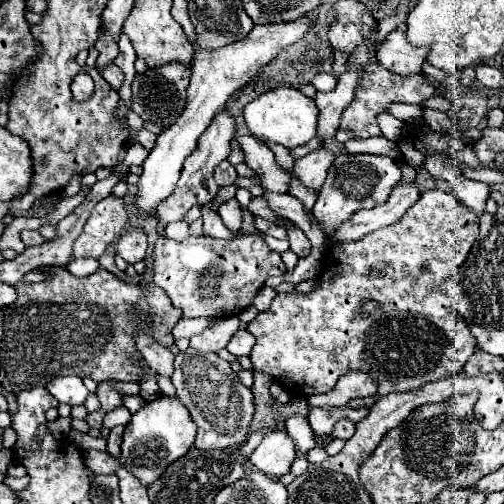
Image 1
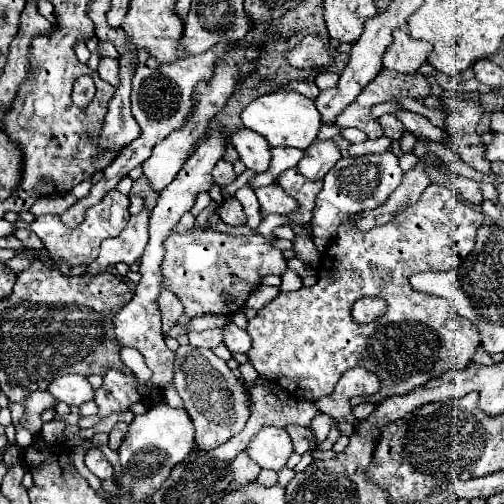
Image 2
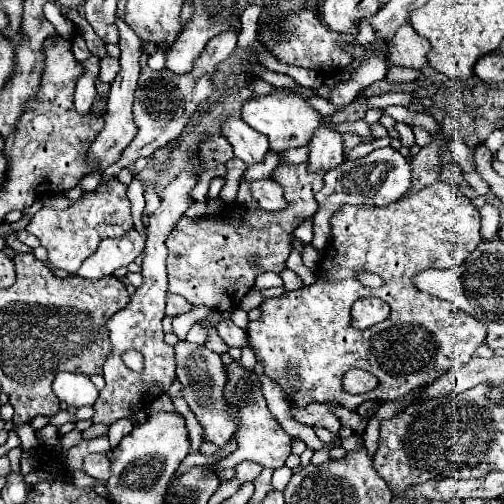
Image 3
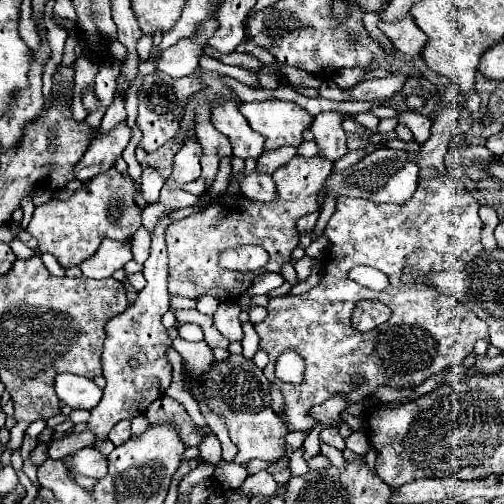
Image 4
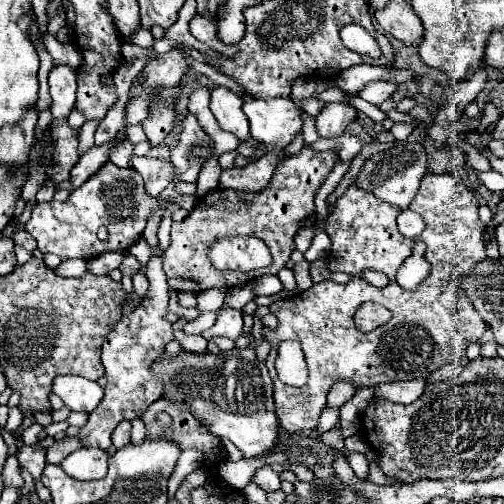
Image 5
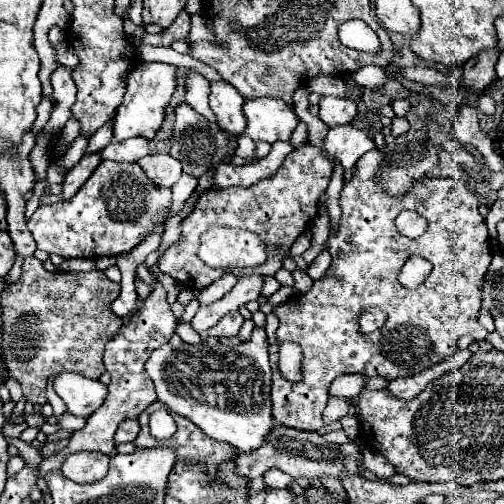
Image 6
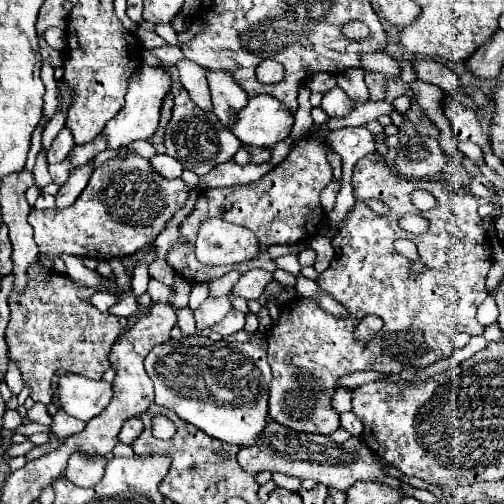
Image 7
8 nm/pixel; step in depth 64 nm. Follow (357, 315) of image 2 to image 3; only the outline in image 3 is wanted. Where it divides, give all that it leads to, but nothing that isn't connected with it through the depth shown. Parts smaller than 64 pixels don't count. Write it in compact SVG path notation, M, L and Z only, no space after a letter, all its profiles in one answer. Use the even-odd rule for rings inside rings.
M380 298L359 299L351 309L351 324L354 328L365 330L378 322L384 322L388 318L388 312L388 304Z

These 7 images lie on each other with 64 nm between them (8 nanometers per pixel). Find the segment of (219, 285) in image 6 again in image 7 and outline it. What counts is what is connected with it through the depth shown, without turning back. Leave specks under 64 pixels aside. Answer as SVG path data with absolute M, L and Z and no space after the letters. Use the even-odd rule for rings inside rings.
M232 270L232 272L224 274L222 278L214 280L214 282L210 284L210 296L222 296L222 294L228 294L228 292L234 288L234 284L238 282L240 276L242 276L242 272Z

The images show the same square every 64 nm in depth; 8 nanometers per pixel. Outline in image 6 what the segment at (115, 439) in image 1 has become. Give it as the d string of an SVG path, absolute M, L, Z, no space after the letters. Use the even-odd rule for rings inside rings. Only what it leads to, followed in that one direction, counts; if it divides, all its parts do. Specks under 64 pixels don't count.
M124 420L124 424L120 424L120 428L116 430L116 444L134 442L138 432L140 432L140 422L138 420Z

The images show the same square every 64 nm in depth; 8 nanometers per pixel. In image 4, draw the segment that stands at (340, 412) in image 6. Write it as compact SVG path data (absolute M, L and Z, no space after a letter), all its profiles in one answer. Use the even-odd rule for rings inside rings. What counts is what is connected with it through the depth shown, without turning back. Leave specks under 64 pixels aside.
M318 422L312 430L310 430L310 434L306 436L306 440L304 440L304 458L306 460L310 460L312 456L316 456L318 452L320 452L320 432L324 430L324 428L328 428L330 426L330 422Z

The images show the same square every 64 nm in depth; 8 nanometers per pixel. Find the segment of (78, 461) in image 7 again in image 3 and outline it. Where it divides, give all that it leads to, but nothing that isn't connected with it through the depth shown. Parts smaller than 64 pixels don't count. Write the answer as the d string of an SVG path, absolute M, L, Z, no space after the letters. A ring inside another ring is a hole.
M88 454L88 456L84 456L82 458L82 470L88 476L92 476L92 478L96 478L100 482L108 480L108 476L110 476L108 456L106 454Z

